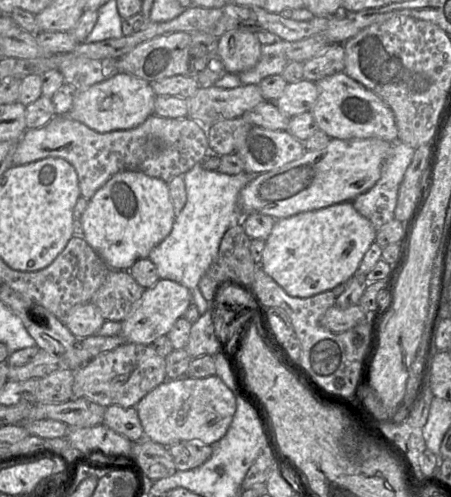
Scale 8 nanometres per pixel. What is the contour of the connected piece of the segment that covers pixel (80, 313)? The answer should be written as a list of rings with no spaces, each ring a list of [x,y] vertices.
[[[88,302],[73,307],[64,320],[60,320],[76,338],[96,335],[106,321],[98,307]]]

